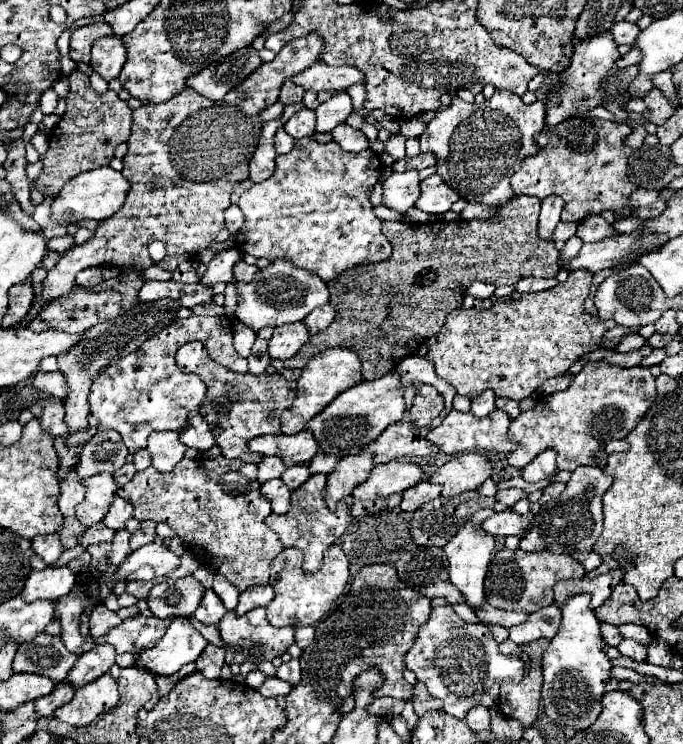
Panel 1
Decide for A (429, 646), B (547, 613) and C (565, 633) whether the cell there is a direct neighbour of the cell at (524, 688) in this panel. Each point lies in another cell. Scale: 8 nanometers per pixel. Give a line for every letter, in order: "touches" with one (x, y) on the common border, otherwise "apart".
A: touches (506, 654)
B: touches (528, 642)
C: touches (542, 672)

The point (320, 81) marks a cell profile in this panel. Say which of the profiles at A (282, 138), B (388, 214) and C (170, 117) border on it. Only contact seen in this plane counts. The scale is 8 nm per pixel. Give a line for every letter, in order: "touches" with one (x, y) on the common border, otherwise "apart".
A: apart
B: apart
C: touches (305, 69)

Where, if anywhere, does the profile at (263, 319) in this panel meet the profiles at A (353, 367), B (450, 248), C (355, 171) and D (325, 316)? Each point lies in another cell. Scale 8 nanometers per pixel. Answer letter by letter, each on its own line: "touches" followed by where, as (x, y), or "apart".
A: apart
B: touches (328, 291)
C: touches (301, 268)
D: touches (316, 307)

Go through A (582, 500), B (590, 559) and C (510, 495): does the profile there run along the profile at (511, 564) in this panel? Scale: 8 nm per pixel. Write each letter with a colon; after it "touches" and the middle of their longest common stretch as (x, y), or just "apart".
A: touches (546, 549)
B: touches (580, 563)
C: apart

